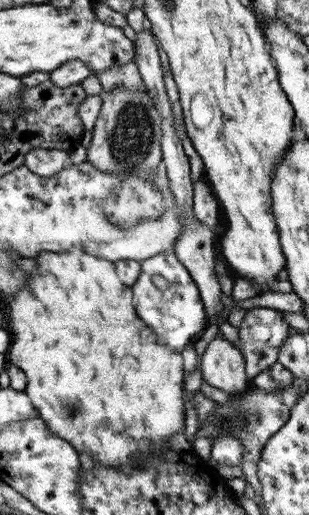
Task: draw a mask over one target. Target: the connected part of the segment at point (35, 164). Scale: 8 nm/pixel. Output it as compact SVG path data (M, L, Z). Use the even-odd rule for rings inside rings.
M34 148L27 152L26 168L40 177L51 178L62 173L71 164L70 153L58 149Z

